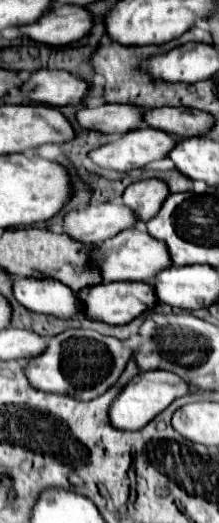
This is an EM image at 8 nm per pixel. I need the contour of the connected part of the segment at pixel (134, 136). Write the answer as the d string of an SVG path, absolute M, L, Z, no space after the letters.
M139 127L127 131L107 145L89 151L89 159L105 171L127 173L133 169L141 169L155 159L167 157L175 143L177 141L171 135L159 129Z

